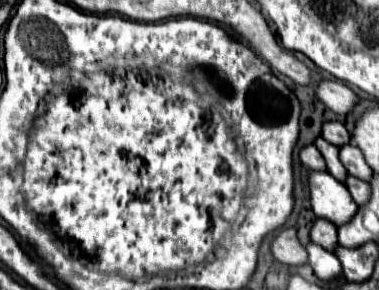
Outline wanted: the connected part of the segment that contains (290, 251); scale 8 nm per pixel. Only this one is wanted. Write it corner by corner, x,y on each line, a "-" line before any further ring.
284,228
280,230
272,242
270,242
270,252
272,256
282,262
282,264
288,264
288,266
298,266
298,264
304,264
308,258
306,258
306,250
304,246
298,242
296,238
296,230
294,228

